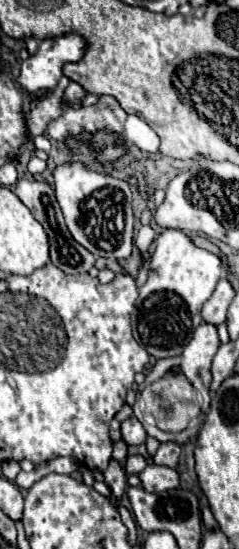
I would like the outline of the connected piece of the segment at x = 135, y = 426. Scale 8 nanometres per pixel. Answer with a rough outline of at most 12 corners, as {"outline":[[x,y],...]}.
{"outline":[[135,416],[121,422],[125,444],[143,444],[145,428]]}

